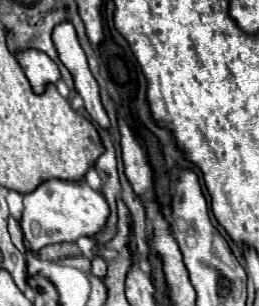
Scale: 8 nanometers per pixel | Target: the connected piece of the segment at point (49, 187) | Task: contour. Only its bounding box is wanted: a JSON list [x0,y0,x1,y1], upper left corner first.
[21,179,109,253]

